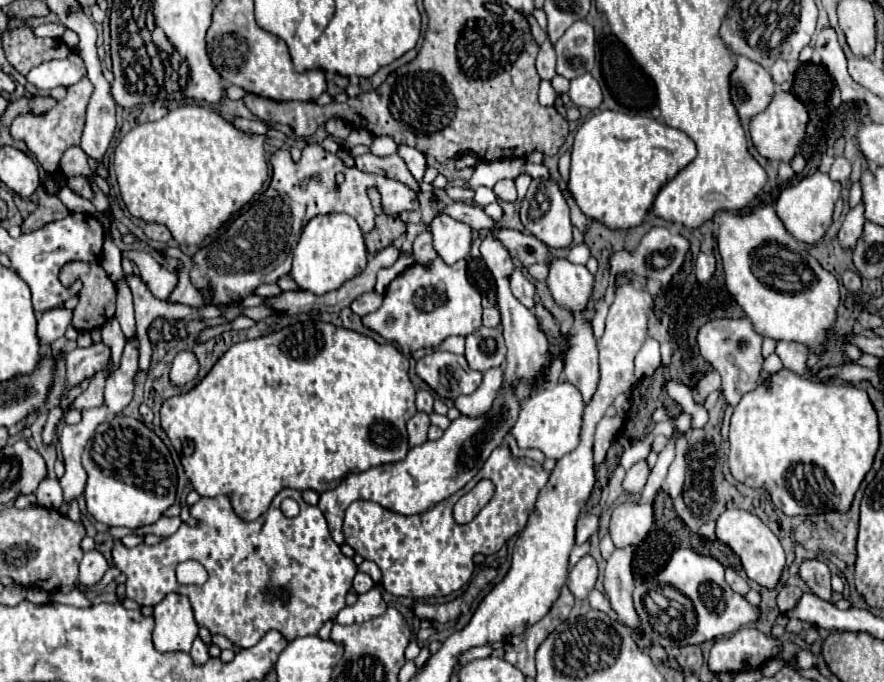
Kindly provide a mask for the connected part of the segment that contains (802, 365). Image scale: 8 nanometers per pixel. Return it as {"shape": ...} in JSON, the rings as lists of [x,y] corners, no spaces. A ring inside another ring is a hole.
{"shape":[[[780,342],[776,346],[776,354],[782,360],[786,370],[792,370],[800,376],[808,374],[808,368],[806,368],[808,350],[804,350],[804,346],[800,346],[798,342]]]}

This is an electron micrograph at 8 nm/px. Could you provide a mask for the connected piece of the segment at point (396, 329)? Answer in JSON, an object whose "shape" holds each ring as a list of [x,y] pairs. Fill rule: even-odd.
{"shape":[[[436,258],[430,270],[420,270],[420,266],[414,264],[396,276],[386,288],[382,308],[366,314],[362,322],[366,328],[378,332],[384,340],[396,342],[404,354],[416,352],[420,348],[436,346],[448,336],[468,336],[476,332],[482,326],[480,294],[468,282],[464,260],[448,266]]]}

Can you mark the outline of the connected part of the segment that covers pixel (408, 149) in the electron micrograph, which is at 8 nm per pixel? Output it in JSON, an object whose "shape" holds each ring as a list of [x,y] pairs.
{"shape":[[[400,144],[398,146],[398,156],[406,162],[408,170],[412,172],[412,176],[420,182],[422,176],[424,176],[424,168],[426,168],[426,158],[420,150],[412,148],[412,146],[406,146],[406,144]]]}

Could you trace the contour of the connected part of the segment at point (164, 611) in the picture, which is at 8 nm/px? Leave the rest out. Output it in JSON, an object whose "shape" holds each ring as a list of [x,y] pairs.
{"shape":[[[168,594],[158,606],[154,606],[154,646],[160,652],[190,652],[198,626],[188,598],[180,594]]]}

